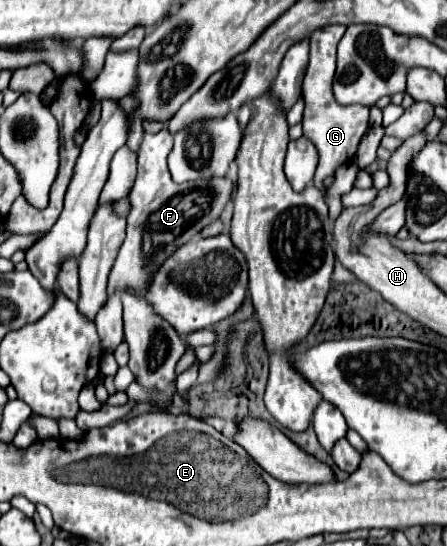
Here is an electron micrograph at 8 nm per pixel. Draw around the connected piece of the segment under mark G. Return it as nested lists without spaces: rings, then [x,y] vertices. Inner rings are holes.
[[[329,25],[323,29],[313,31],[311,35],[311,51],[309,51],[309,67],[305,71],[303,79],[303,101],[305,101],[305,111],[303,111],[303,135],[313,141],[317,153],[319,153],[319,165],[315,171],[315,185],[321,193],[327,195],[327,187],[323,185],[323,179],[335,173],[341,163],[351,161],[361,137],[367,133],[369,125],[369,107],[363,105],[339,105],[333,99],[333,75],[335,75],[335,49],[339,39],[343,37],[345,27],[343,25]]]

